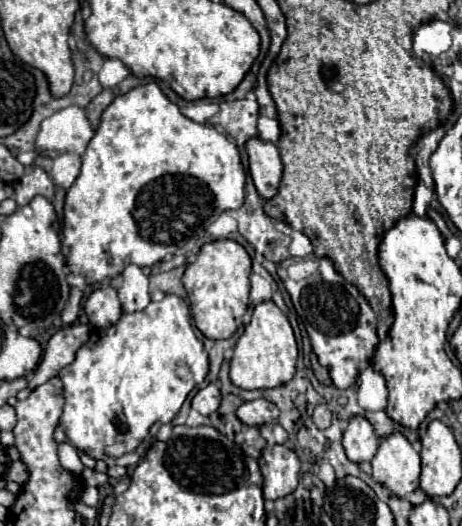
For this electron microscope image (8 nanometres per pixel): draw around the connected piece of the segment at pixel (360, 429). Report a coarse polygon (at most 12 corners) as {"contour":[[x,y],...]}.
{"contour":[[354,416],[342,438],[346,456],[370,462],[380,438],[364,416]]}

